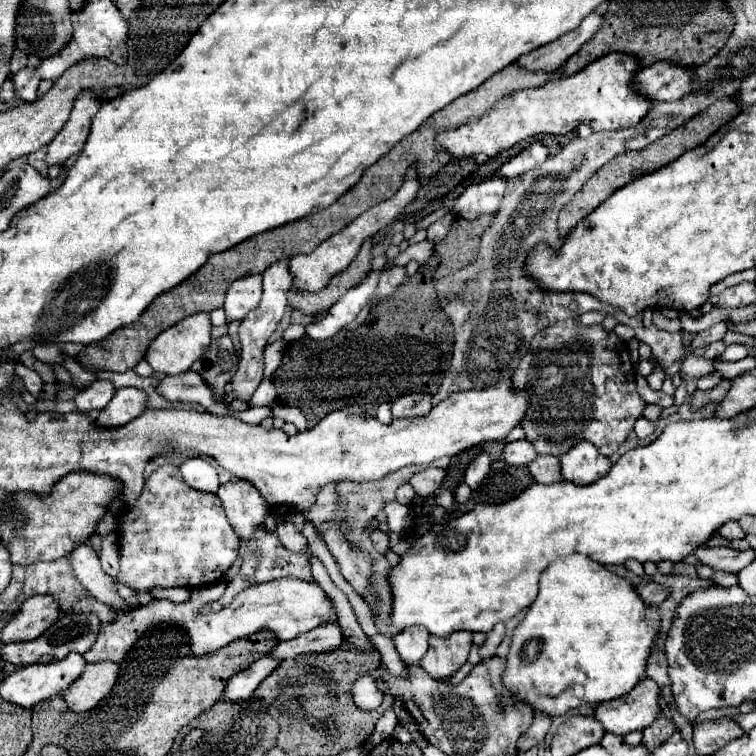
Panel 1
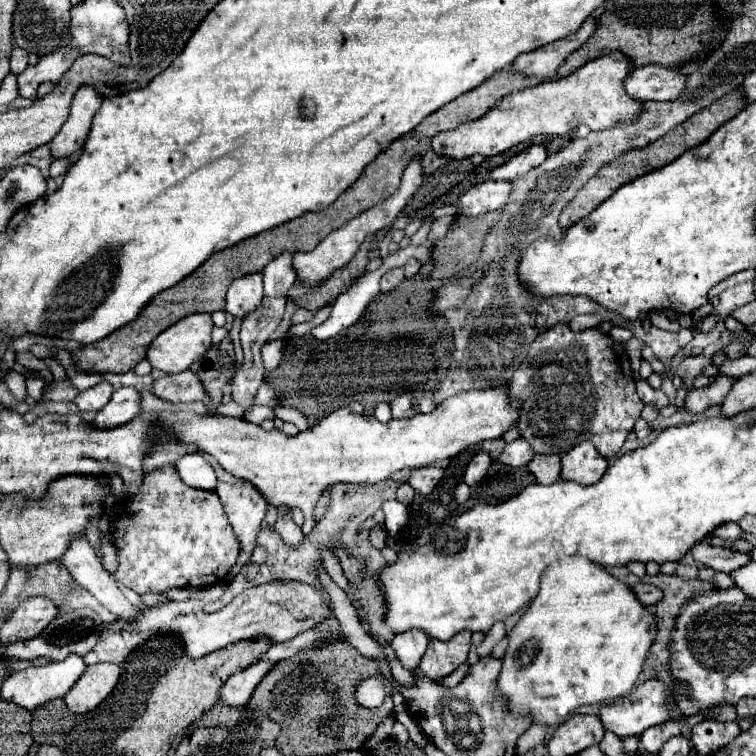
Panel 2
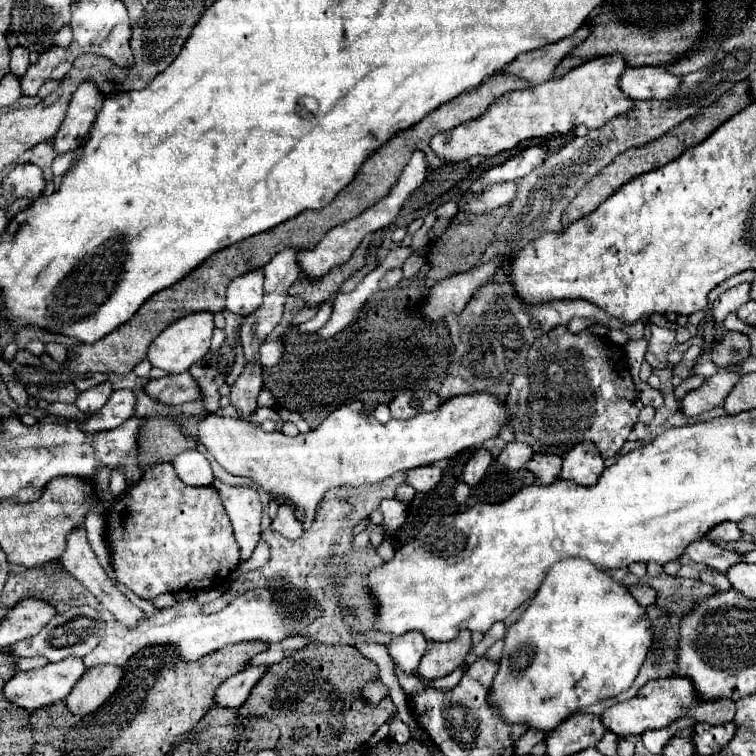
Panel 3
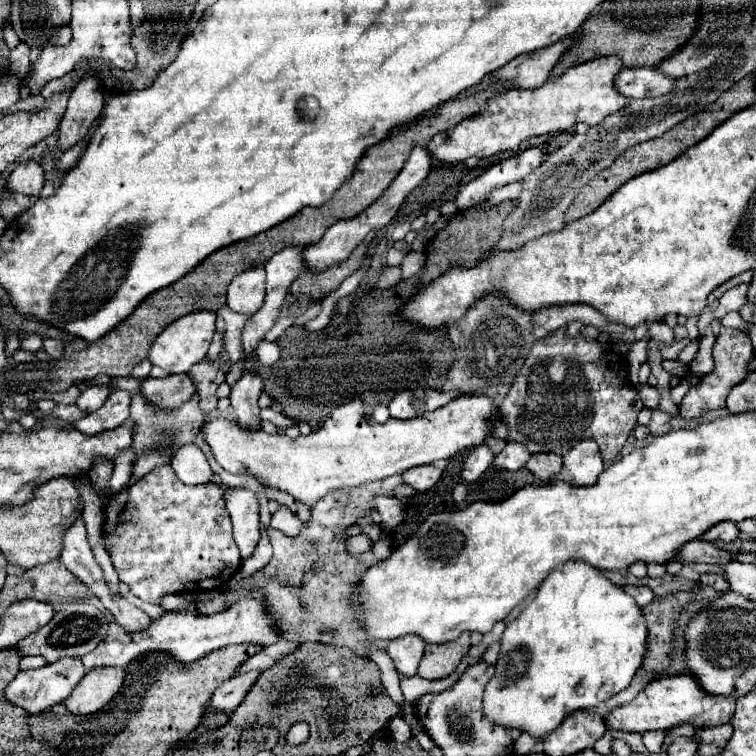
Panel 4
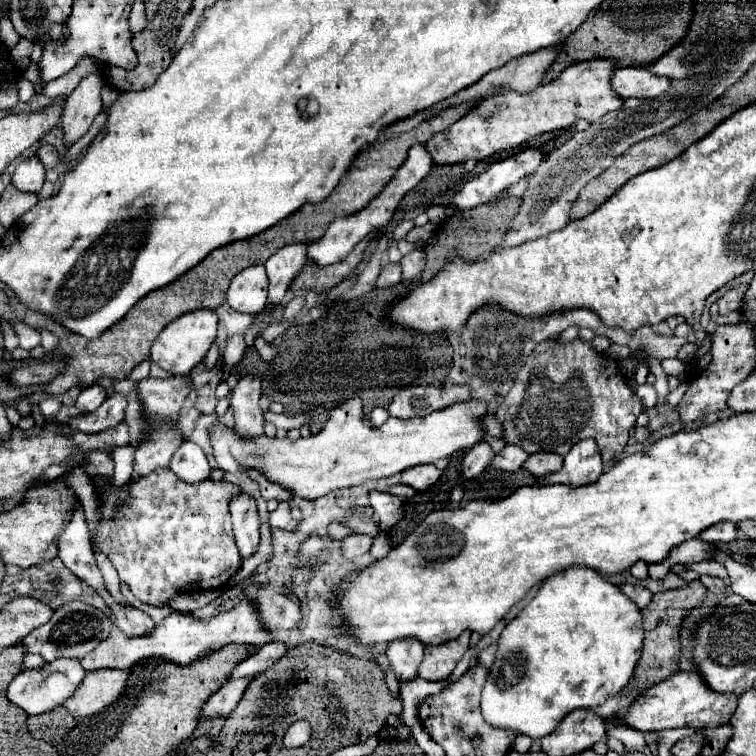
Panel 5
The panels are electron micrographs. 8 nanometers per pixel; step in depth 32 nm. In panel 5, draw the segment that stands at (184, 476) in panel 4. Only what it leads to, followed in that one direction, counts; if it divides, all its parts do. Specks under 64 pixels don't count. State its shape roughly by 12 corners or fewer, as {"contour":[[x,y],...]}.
{"contour":[[194,442],[170,460],[170,470],[186,482],[208,480],[206,454]]}

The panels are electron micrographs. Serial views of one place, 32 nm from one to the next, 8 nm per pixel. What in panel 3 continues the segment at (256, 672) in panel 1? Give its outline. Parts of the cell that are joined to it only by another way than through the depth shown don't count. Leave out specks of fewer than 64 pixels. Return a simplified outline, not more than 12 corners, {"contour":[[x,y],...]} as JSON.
{"contour":[[242,670],[214,696],[218,708],[240,708],[264,670]]}

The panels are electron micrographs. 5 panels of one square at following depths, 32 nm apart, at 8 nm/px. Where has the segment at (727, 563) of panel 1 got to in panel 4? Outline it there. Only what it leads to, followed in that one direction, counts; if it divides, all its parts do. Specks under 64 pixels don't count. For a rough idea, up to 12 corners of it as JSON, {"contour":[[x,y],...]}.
{"contour":[[696,538],[676,552],[678,562],[708,562],[724,568],[734,554]]}

